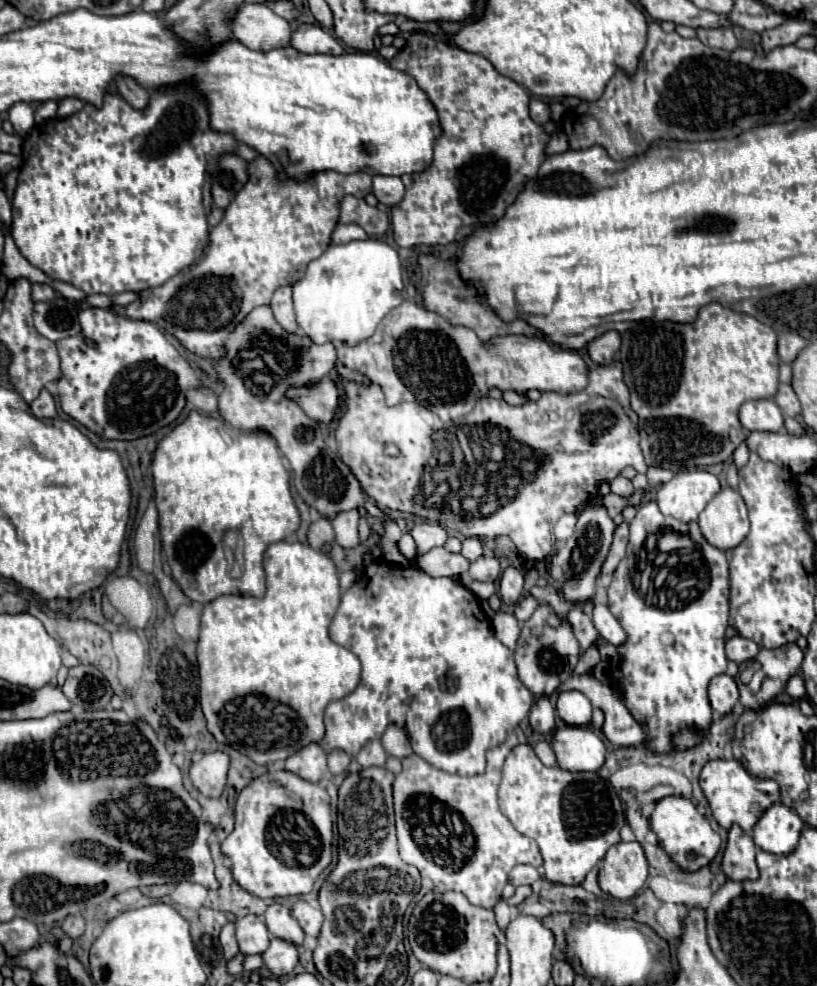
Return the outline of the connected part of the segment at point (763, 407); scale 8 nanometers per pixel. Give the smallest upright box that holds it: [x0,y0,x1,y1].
[740,398,784,432]

